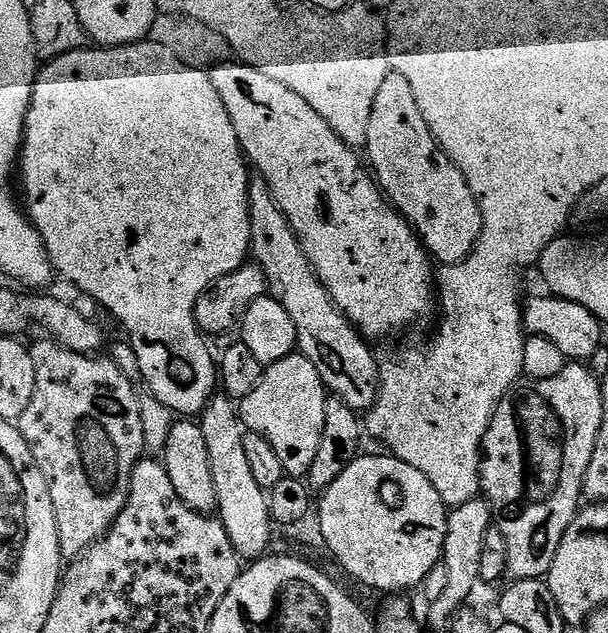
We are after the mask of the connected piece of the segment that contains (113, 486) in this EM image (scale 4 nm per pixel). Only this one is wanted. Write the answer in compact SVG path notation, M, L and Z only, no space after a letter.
M41 339L35 345L29 346L32 355L32 363L36 367L36 391L32 391L32 403L28 403L28 408L24 410L24 415L16 422L18 430L24 435L24 443L28 443L28 451L32 451L32 459L36 459L36 467L40 467L40 475L44 475L44 483L48 483L48 495L52 495L52 511L56 515L56 535L60 543L60 551L63 558L73 559L81 557L90 546L95 545L101 537L106 536L115 519L124 511L128 503L130 494L130 484L132 483L132 471L138 462L143 460L146 448L144 447L144 430L140 423L140 403L132 383L124 379L120 367L114 364L113 360L101 361L101 356L87 355L68 351L63 345L59 345L53 339Z

